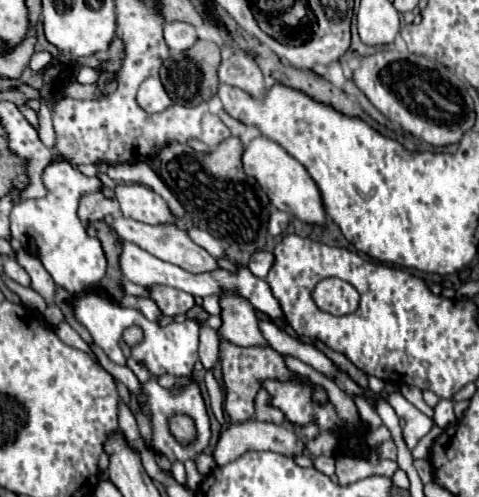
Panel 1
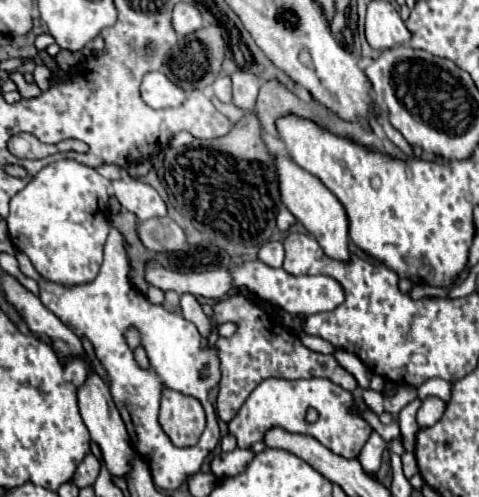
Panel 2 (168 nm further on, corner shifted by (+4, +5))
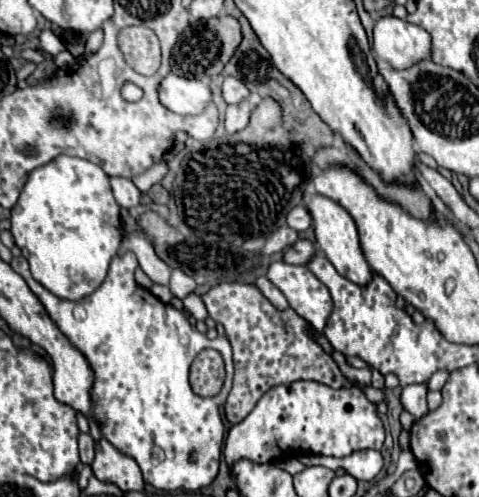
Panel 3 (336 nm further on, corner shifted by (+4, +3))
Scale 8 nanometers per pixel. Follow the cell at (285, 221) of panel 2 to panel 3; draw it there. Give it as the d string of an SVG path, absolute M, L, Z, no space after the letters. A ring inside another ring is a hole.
M304 205L294 207L294 209L288 213L286 223L288 223L288 227L292 227L292 229L296 229L296 231L306 231L306 229L312 225L310 213L306 213L306 207L304 207Z

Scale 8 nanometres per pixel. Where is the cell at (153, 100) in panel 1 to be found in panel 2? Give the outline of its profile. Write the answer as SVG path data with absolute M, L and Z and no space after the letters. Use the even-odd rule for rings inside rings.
M154 71L144 75L142 97L150 107L166 109L166 107L180 107L186 101L186 91L170 83L170 79L166 79L164 73Z

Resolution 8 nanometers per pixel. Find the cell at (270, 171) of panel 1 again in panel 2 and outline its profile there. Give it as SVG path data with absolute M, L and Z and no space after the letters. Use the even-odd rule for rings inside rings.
M276 157L276 169L278 169L278 181L280 181L280 195L282 203L290 209L290 213L308 229L310 235L320 243L322 251L336 259L336 261L350 261L350 249L348 249L348 217L342 207L342 203L336 199L336 195L324 187L320 179L298 167L294 161L286 157Z

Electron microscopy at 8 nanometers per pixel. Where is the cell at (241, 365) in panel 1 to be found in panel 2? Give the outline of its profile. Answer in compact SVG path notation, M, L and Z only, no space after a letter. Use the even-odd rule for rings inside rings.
M236 293L232 297L220 299L212 305L216 323L234 323L237 330L234 336L226 339L218 339L216 347L220 353L222 363L222 379L220 379L220 391L218 391L218 415L222 421L230 421L238 409L244 405L248 395L256 389L258 383L270 377L280 379L308 379L308 377L322 377L330 379L332 383L354 391L358 387L356 379L340 367L340 363L334 359L334 355L322 355L302 345L300 337L286 329L286 327L274 327L274 321L270 321L268 313L260 309L256 303L246 299L242 293Z

